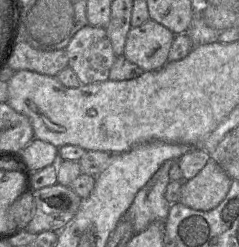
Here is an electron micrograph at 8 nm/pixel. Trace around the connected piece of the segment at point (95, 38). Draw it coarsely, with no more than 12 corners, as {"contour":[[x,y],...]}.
{"contour":[[86,25],[66,47],[82,84],[105,81],[115,62],[103,27]]}

